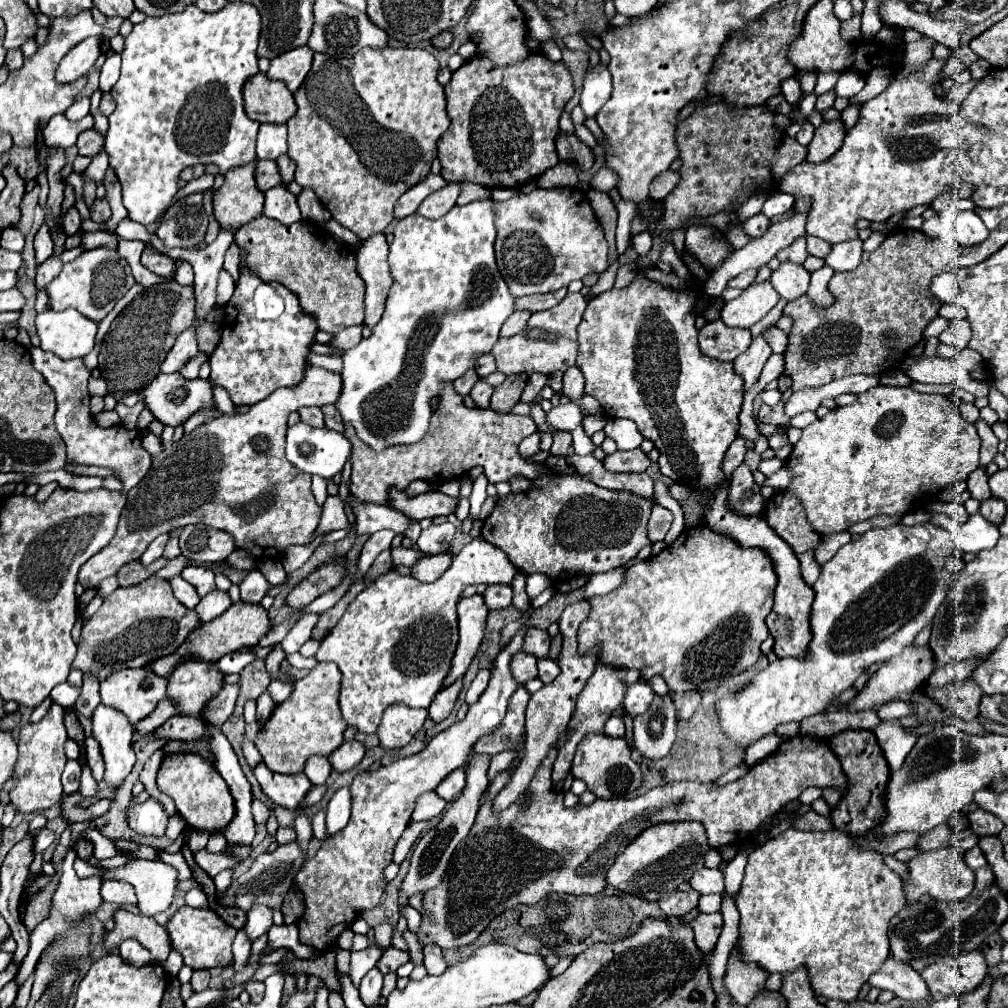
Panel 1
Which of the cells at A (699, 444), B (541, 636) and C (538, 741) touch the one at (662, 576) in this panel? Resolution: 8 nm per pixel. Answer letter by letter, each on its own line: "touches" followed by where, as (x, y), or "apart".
A: touches (765, 554)
B: apart
C: touches (577, 633)

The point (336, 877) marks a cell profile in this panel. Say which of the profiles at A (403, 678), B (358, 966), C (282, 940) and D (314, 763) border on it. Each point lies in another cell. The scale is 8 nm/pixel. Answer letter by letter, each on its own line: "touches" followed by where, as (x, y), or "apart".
A: apart
B: apart
C: touches (303, 943)
D: apart

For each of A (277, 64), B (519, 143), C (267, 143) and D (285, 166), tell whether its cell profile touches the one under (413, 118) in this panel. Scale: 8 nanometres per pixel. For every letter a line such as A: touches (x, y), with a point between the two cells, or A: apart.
A: touches (307, 73)
B: touches (447, 116)
C: touches (286, 138)
D: touches (294, 164)

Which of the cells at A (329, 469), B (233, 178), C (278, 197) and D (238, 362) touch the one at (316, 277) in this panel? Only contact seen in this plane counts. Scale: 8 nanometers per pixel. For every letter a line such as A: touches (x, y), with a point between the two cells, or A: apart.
A: apart
B: touches (249, 221)
C: touches (279, 221)
D: touches (298, 303)

